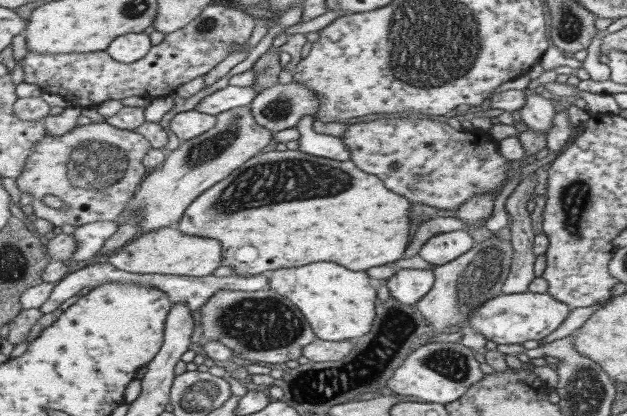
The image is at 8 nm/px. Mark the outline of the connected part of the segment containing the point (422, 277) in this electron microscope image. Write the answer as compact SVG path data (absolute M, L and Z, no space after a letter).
M398 269L386 279L386 290L400 304L415 304L433 285L431 269Z

